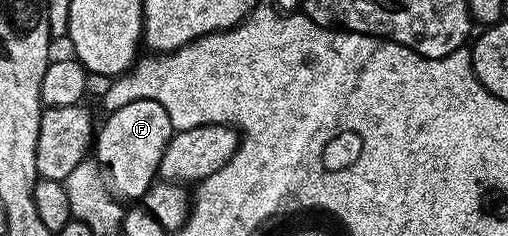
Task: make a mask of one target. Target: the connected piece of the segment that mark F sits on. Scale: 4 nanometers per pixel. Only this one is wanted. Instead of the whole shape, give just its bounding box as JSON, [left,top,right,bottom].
[92,97,176,200]

